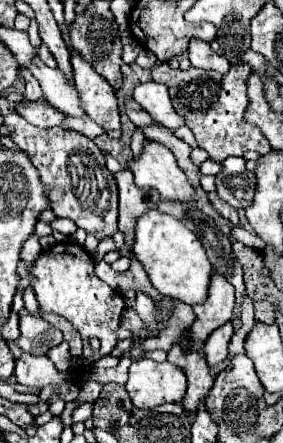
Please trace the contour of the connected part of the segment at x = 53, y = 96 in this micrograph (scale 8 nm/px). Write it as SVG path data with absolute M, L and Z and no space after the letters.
M39 58L33 60L29 68L41 84L43 100L47 100L53 108L63 112L65 116L77 116L77 118L85 116L77 88L69 82L69 78L59 68L47 68Z

